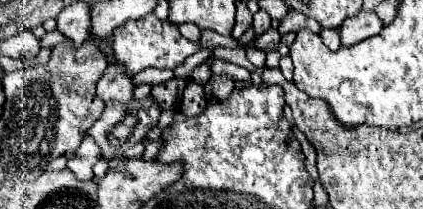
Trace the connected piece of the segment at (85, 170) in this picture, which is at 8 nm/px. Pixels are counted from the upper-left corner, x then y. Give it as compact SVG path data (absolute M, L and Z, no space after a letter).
M87 135L87 137L81 141L75 157L67 161L67 167L69 167L79 179L93 179L93 165L95 165L99 159L101 159L101 147Z

